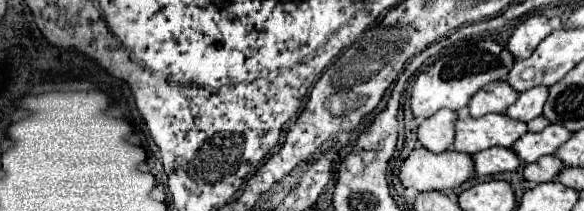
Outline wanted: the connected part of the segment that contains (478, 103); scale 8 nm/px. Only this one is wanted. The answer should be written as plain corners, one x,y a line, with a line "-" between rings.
494,82
492,86
486,86
484,90
480,90
480,94
474,94
472,102
468,104
470,116
480,118
492,112
502,114
516,100
518,100
518,92
508,82

